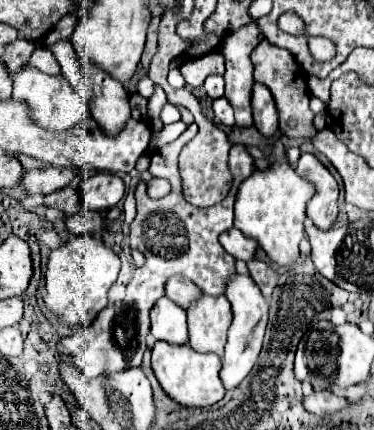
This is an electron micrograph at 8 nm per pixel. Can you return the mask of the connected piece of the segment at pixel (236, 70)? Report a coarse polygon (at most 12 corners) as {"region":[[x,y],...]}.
{"region":[[255,22],[229,34],[225,98],[235,124],[253,125],[251,50],[263,40]]}

